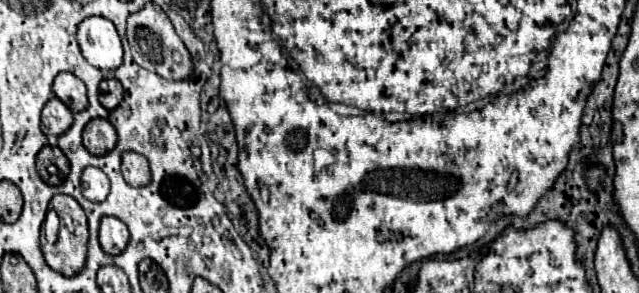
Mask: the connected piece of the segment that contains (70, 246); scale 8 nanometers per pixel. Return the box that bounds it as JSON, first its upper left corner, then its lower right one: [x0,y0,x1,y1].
[41,195,89,277]

